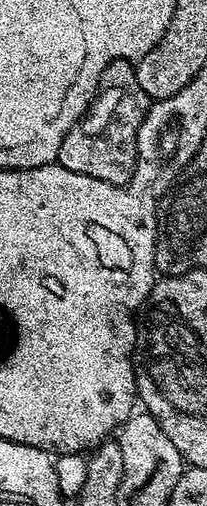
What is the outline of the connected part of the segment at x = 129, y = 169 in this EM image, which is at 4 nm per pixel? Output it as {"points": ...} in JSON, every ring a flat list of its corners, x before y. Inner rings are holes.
{"points":[[129,61,108,63,98,88,101,92,94,98,88,112,62,136,57,164,104,183,127,185,138,162,140,123,144,123,152,98,138,85,135,66]]}

